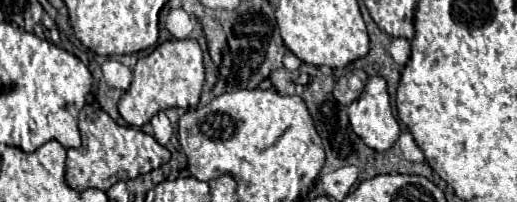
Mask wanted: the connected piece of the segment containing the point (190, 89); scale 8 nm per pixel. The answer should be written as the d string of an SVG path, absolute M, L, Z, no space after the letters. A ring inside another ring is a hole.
M167 40L159 44L149 56L137 60L131 86L119 100L119 112L127 124L141 128L159 110L197 106L203 82L203 52L197 40Z

